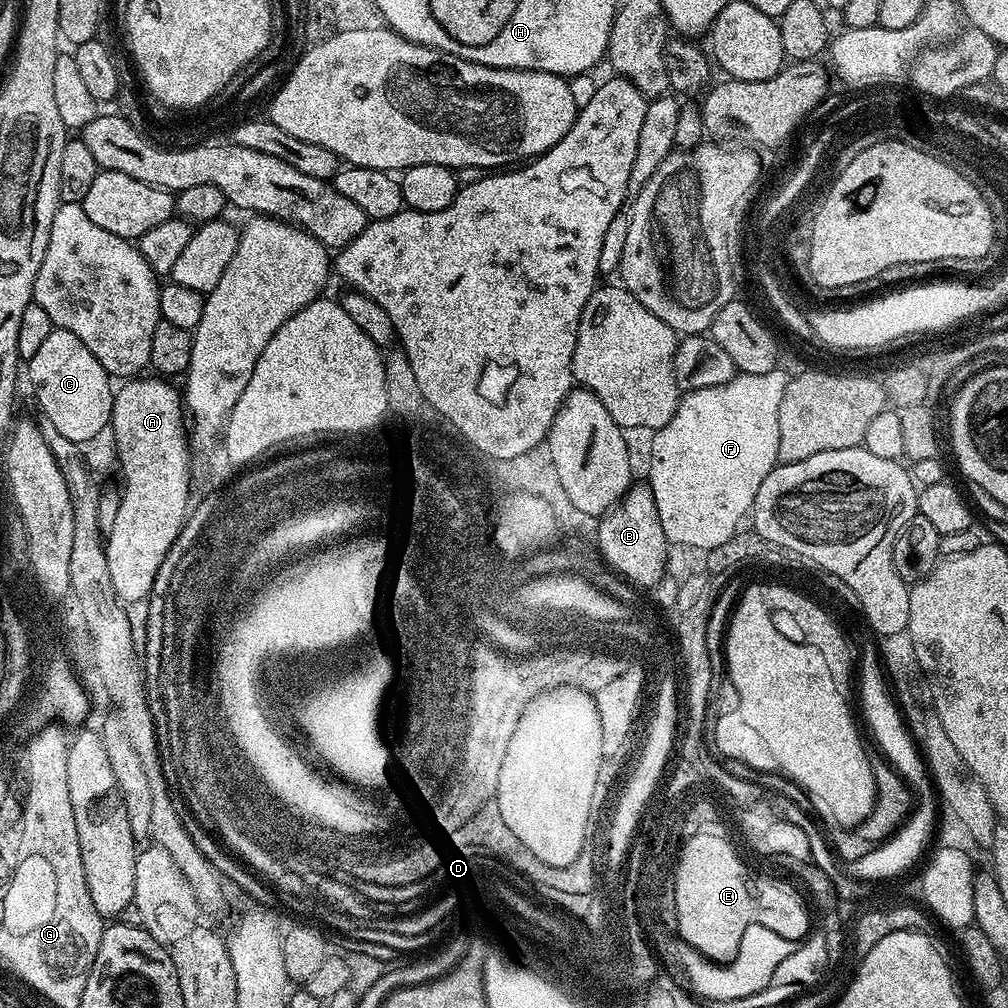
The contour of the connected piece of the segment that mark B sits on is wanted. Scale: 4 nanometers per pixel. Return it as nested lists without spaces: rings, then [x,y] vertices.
[[[633,483],[627,494],[600,520],[598,542],[605,563],[637,589],[655,589],[664,579],[669,543],[662,530],[662,518],[658,518],[658,502],[654,502],[647,483]]]

